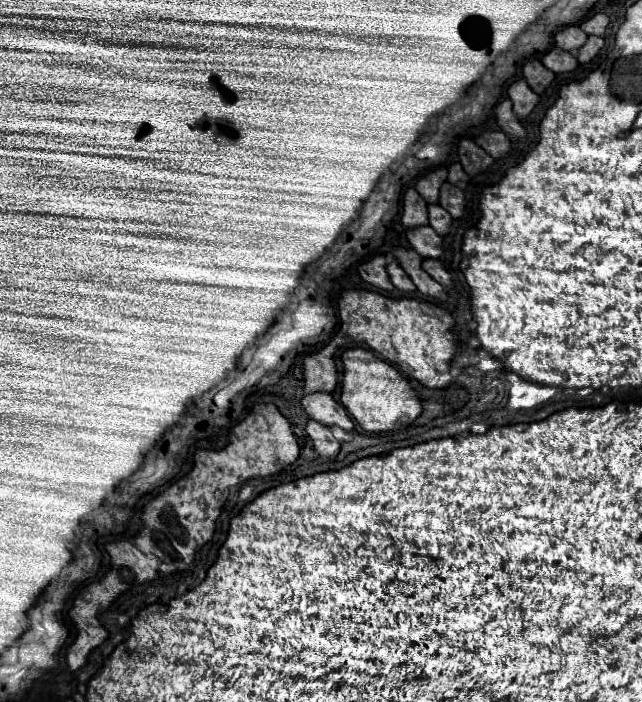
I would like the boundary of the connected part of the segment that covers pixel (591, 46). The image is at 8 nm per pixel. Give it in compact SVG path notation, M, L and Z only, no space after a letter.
M589 36L587 44L579 50L577 60L579 60L581 64L591 64L591 62L597 58L597 54L601 52L603 46L605 46L605 40L603 40L603 38L599 38L599 36Z

